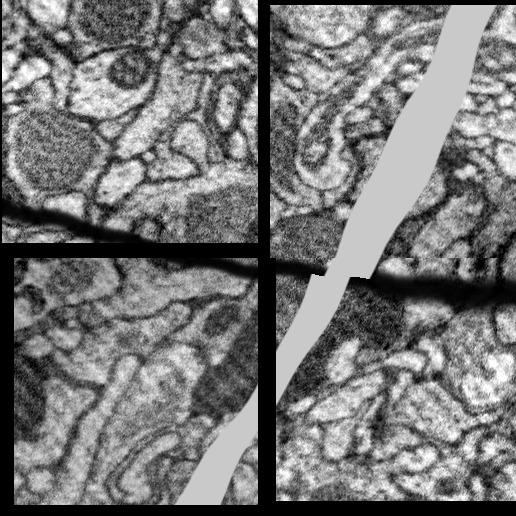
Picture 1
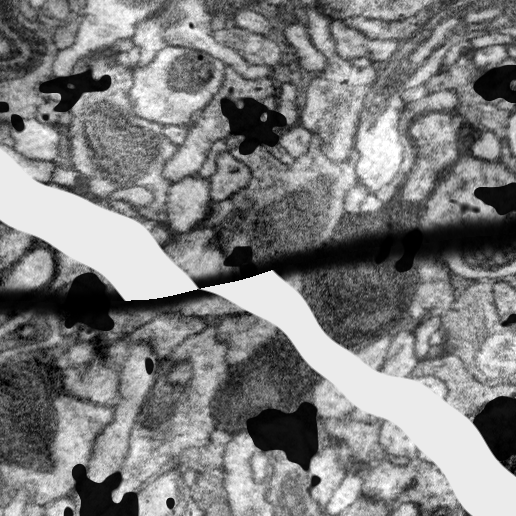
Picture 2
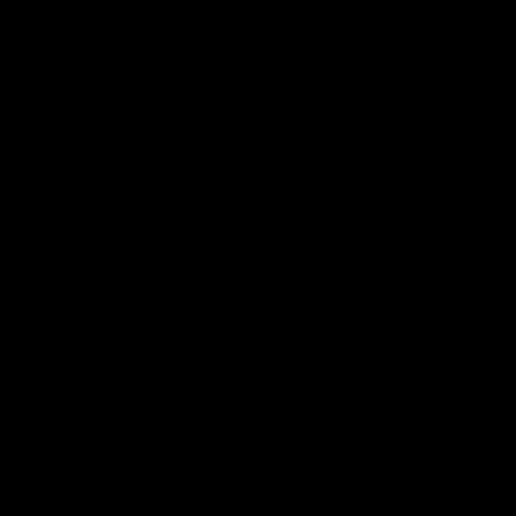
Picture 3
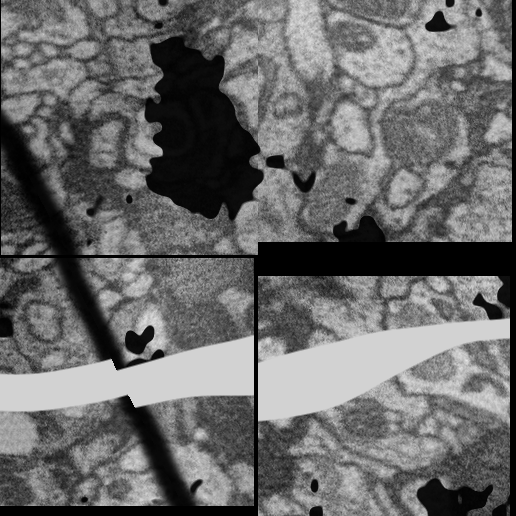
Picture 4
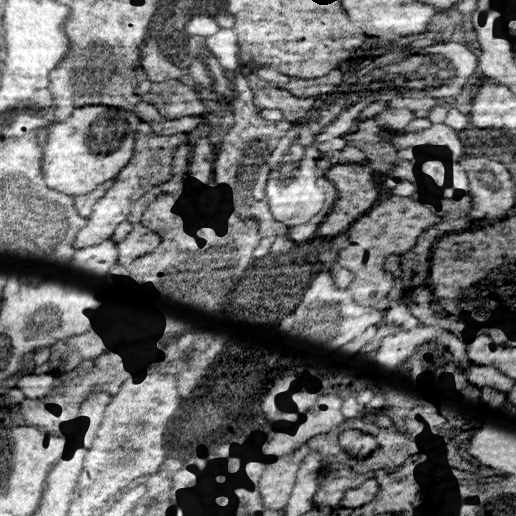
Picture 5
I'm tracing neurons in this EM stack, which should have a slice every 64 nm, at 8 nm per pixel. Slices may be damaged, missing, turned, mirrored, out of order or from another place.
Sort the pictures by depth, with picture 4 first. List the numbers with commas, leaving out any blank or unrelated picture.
4, 1, 5, 2

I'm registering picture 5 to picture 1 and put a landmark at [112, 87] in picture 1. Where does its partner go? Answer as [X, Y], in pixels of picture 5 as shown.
[88, 154]

